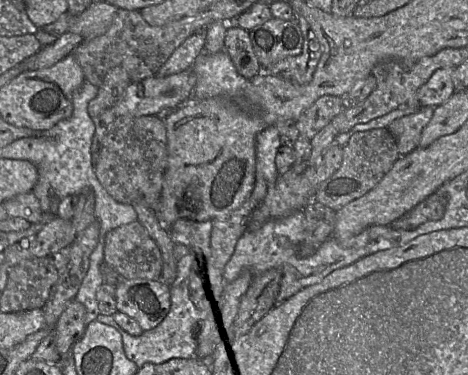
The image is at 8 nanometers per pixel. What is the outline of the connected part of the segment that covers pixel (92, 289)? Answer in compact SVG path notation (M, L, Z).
M99 235L96 251L90 256L89 269L78 290L76 300L84 305L86 309L84 323L87 326L96 320L100 314L97 306L96 294L101 285L104 284L100 271L100 265L104 262L104 246L106 236Z

